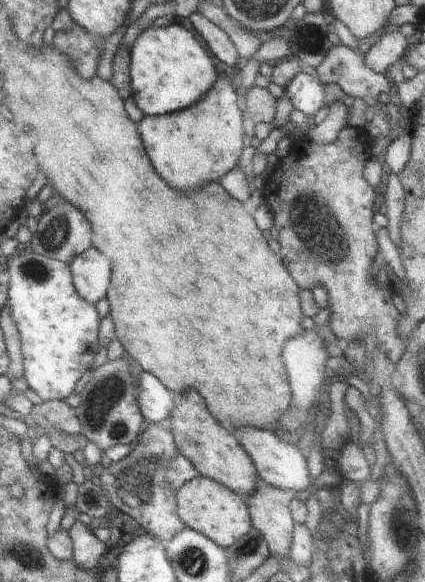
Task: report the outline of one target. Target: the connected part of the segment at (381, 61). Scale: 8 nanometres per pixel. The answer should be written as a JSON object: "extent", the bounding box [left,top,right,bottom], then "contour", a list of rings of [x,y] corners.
{"extent":[363,30,408,75],"contour":[[[398,30],[386,31],[363,57],[368,68],[378,74],[387,75],[388,67],[397,60],[403,61],[408,49],[405,36]]]}

